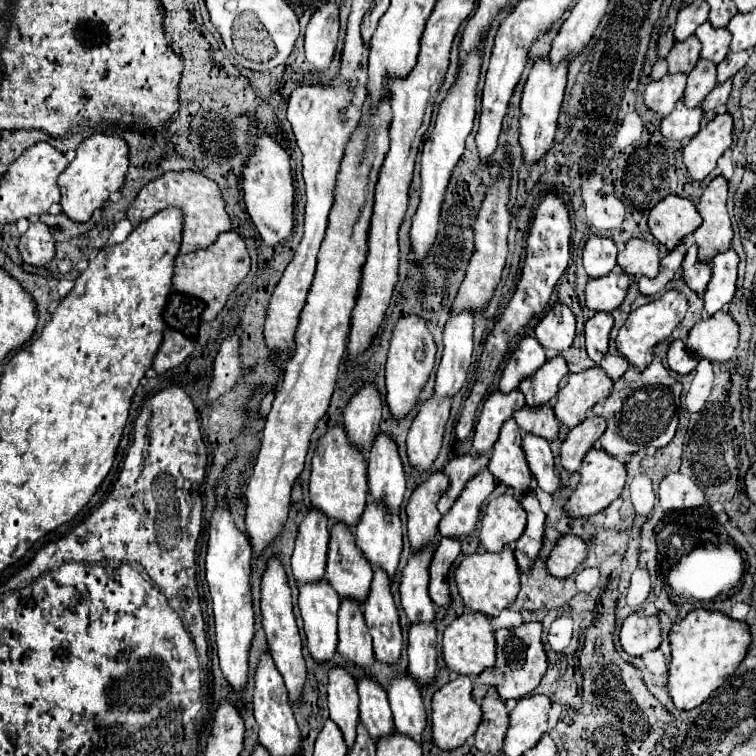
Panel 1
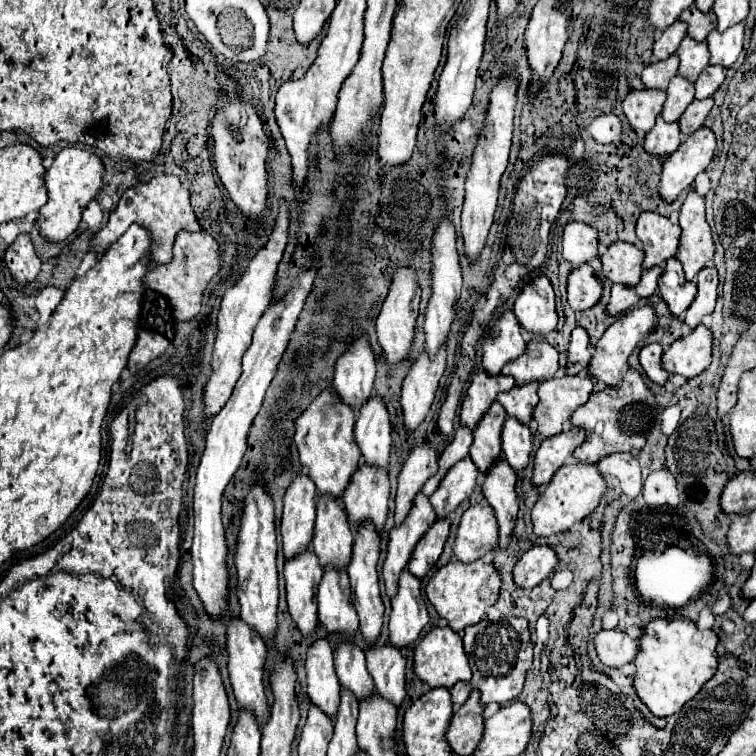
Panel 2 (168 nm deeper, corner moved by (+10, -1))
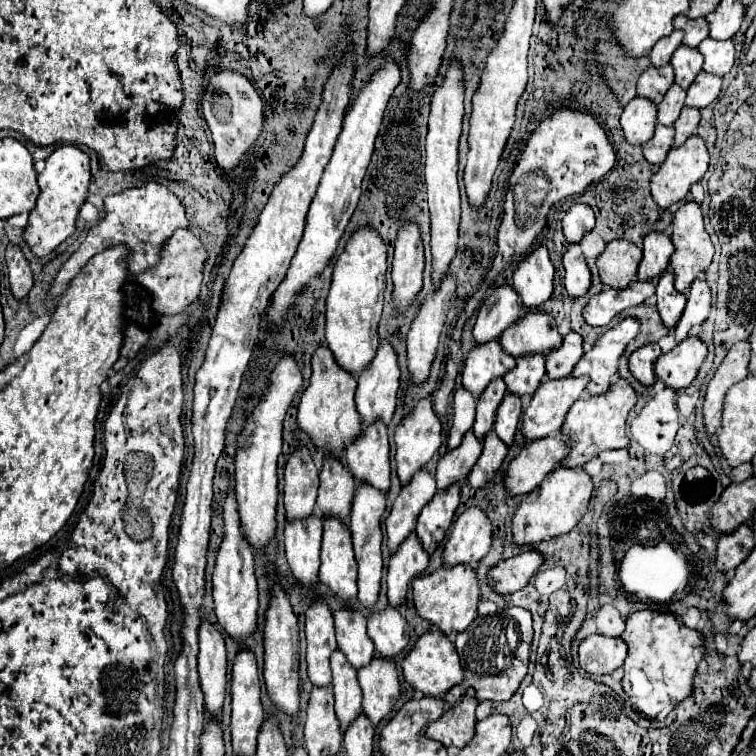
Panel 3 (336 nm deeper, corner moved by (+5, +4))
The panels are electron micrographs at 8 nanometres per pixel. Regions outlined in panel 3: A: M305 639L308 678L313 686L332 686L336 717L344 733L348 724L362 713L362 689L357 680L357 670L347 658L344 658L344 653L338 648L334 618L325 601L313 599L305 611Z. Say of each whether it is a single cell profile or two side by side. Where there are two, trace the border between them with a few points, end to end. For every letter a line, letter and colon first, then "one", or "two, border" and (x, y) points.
A: two, border (337, 648), (330, 654), (328, 659), (332, 685)

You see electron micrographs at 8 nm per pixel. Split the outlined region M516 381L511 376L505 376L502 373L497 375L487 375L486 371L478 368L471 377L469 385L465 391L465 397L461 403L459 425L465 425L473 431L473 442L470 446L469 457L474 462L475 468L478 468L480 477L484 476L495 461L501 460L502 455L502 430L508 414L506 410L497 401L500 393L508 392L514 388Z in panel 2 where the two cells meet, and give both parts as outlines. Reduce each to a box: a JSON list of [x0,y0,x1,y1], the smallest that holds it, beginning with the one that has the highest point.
[[458,368,516,431],[469,401,507,477]]

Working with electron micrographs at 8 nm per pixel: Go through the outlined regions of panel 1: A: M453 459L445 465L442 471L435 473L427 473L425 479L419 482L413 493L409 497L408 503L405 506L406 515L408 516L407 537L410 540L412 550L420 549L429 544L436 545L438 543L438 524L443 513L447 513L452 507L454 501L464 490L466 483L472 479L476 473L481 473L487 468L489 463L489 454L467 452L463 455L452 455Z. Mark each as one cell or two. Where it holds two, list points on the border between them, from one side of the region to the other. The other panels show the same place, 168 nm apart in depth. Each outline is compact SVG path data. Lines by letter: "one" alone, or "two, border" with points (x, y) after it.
A: two, border (443, 470), (448, 477), (448, 483), (436, 503), (436, 508), (441, 514)

